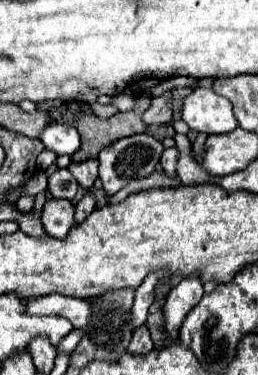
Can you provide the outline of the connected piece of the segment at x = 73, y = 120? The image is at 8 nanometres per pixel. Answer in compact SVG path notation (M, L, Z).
M141 93L141 95L135 95L135 107L133 107L131 111L127 111L127 113L117 113L117 115L109 117L109 119L99 119L99 117L89 109L87 103L63 103L59 109L53 109L53 111L51 111L51 117L53 117L53 121L57 121L57 123L67 123L67 125L77 127L77 131L79 131L79 135L81 135L81 149L79 149L71 159L77 161L77 163L81 163L81 161L91 159L91 157L95 159L103 147L107 147L107 145L111 145L111 143L123 139L123 137L137 135L137 133L147 133L147 125L145 125L143 119L141 119L141 115L147 111L147 107L149 107L149 95Z

